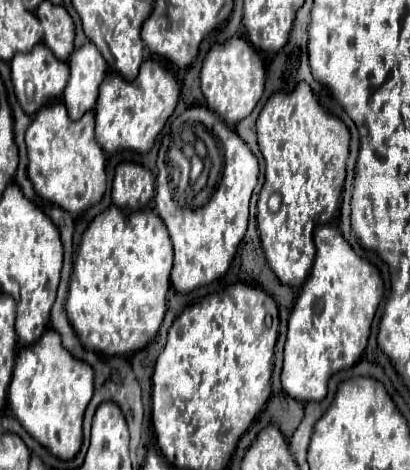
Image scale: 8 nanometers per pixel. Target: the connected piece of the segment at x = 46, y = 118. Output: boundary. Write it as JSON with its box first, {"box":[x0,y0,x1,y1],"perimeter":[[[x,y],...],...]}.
{"box":[26,102,106,214],"perimeter":[[[60,102],[42,108],[26,130],[26,148],[28,178],[40,198],[50,200],[70,214],[80,214],[104,198],[106,158],[94,138],[94,112],[86,112],[74,122]]]}

